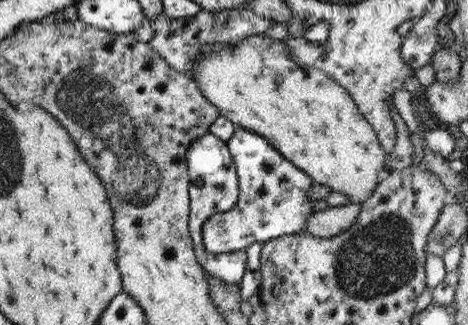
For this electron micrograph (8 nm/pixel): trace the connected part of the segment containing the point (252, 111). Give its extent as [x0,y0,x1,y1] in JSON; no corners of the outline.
[189,32,388,204]

